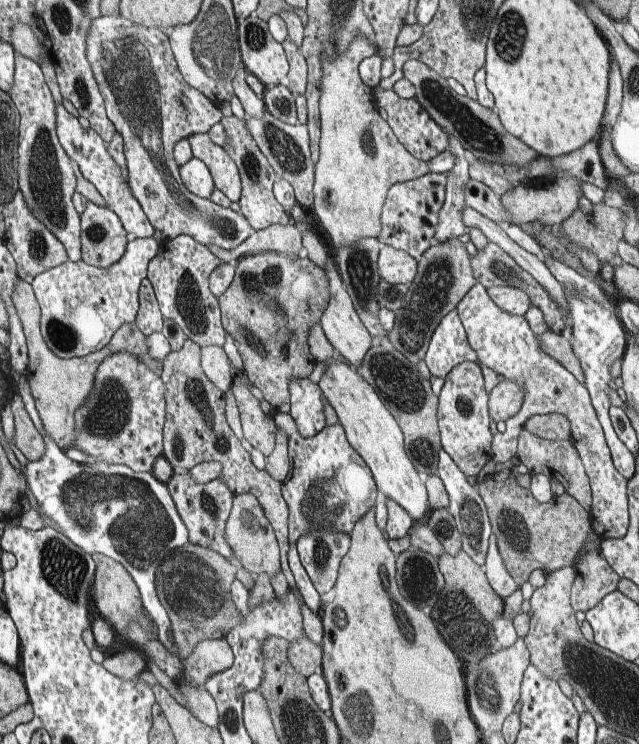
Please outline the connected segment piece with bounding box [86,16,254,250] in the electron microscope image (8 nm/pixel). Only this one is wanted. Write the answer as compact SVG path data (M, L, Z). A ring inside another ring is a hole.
M100 16L93 22L92 30L90 30L90 34L88 34L88 54L86 54L86 56L88 56L93 74L96 76L96 80L99 84L99 92L100 95L103 96L103 102L105 104L110 104L110 106L106 106L108 116L113 122L113 126L116 128L117 132L120 132L124 140L125 160L128 163L128 182L131 194L137 199L137 202L141 204L141 208L144 210L149 222L153 224L158 232L162 233L165 239L178 238L180 233L184 236L190 236L190 238L204 246L215 245L225 250L231 250L242 245L242 242L245 242L254 232L253 227L249 224L249 220L246 220L241 213L238 214L234 212L234 210L231 210L230 207L222 207L221 205L211 202L209 199L199 198L190 192L188 188L186 188L181 178L180 168L177 166L176 160L174 160L174 148L180 140L193 137L193 135L197 133L208 133L224 116L212 100L206 98L204 94L201 94L200 91L195 90L185 82L177 66L171 44L167 38L167 33L160 28L149 28L145 24L130 23L128 19L124 19L121 16L117 18L114 16Z

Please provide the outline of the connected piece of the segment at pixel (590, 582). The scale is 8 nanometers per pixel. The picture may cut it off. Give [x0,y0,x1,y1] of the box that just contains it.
[573,542,620,613]

